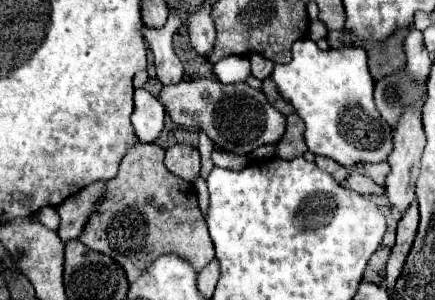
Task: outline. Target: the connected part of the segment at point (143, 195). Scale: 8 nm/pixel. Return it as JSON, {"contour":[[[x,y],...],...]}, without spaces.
{"contour":[[[138,142],[128,148],[118,176],[108,180],[106,200],[90,216],[80,240],[90,250],[112,256],[124,268],[130,284],[162,254],[176,254],[188,260],[196,272],[214,260],[214,244],[208,226],[202,228],[196,188],[164,166],[164,148],[158,144]]]}

